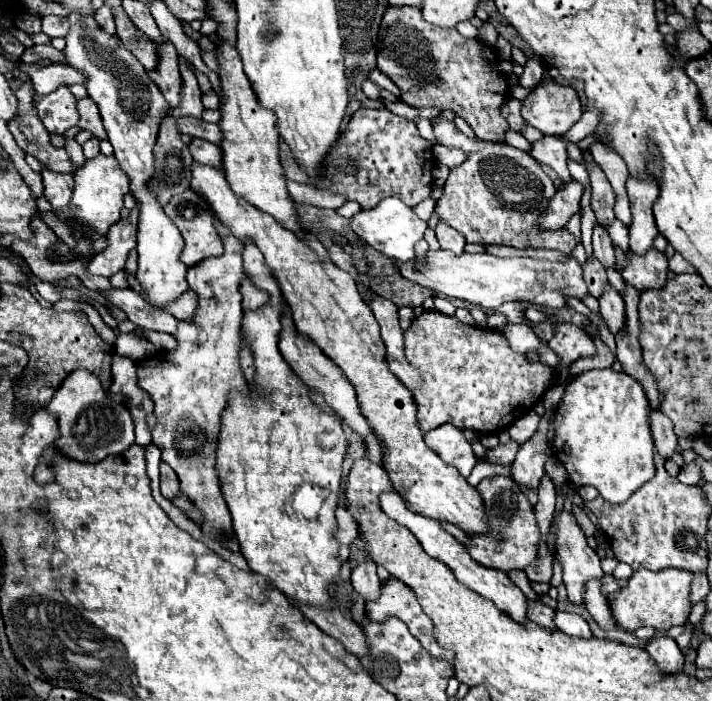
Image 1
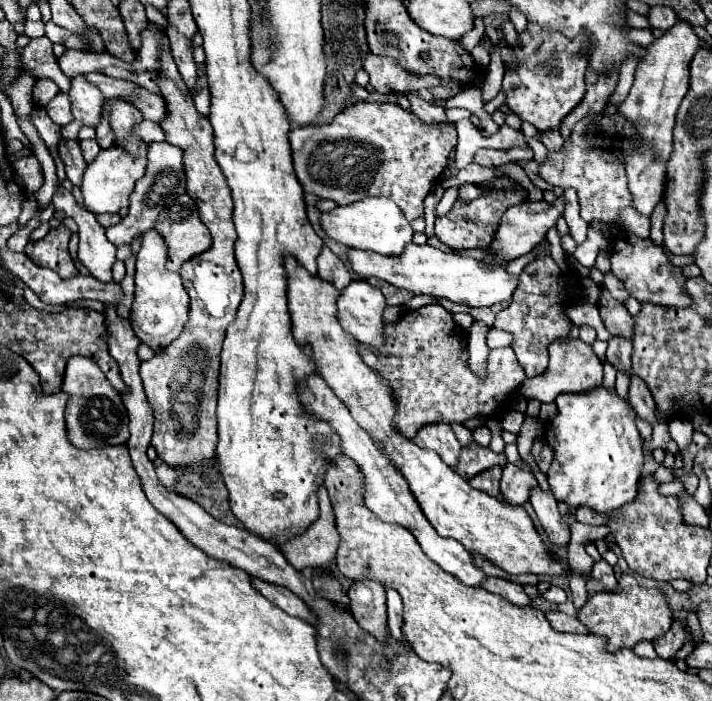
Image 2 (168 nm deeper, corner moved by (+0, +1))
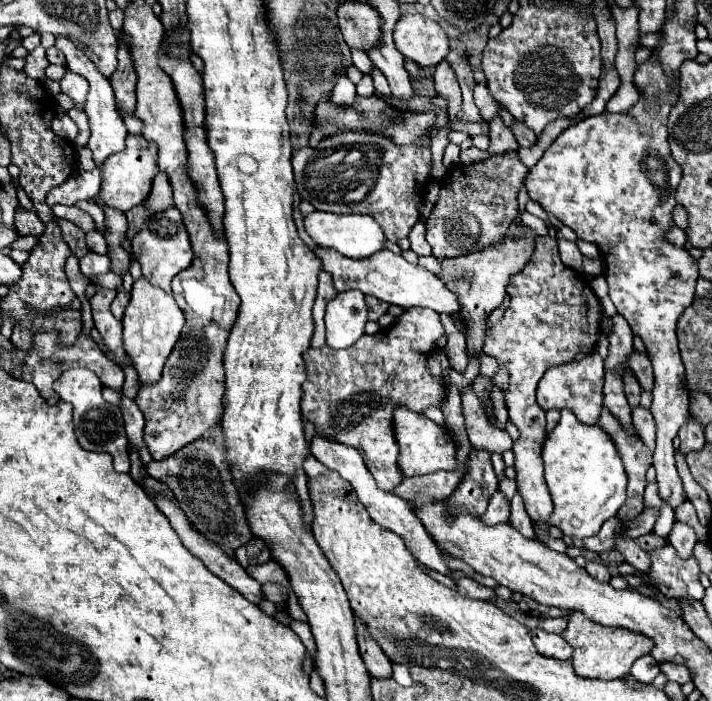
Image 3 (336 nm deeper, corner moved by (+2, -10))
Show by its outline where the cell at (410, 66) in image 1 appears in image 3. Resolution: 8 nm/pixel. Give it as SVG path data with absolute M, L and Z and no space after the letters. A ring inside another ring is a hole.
M348 1L338 7L338 27L352 49L372 51L382 43L380 13L368 3Z

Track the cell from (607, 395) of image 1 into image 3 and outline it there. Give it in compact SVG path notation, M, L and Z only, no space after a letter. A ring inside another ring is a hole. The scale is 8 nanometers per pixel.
M568 409L560 413L562 417L556 429L542 445L544 477L554 501L554 511L548 523L556 525L572 539L584 539L598 535L602 523L614 517L624 505L628 479L618 447L614 447L612 437L598 423L580 423Z

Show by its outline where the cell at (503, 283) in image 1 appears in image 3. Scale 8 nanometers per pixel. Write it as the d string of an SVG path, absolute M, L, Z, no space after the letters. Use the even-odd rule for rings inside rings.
M322 247L316 249L316 255L322 259L324 269L332 273L334 287L338 291L358 289L364 295L374 295L380 301L400 305L404 309L428 307L436 313L448 313L448 315L460 313L458 295L454 291L448 291L448 287L444 287L444 281L438 279L438 275L424 269L422 265L408 263L402 255L396 255L390 249L384 249L384 251L380 251L380 255L372 255L370 259L362 259L362 261L348 259L334 249L322 249Z

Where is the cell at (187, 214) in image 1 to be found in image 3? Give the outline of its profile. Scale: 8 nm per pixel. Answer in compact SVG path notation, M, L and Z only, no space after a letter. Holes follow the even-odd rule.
M172 207L168 211L160 211L160 213L150 215L144 221L140 233L132 239L132 251L142 265L142 273L146 275L146 279L150 283L154 283L156 287L164 289L166 293L170 293L172 277L176 273L180 273L182 269L190 267L192 257L194 257L192 245L190 245L190 239L188 239L188 231L184 227L180 211L176 211L176 207Z

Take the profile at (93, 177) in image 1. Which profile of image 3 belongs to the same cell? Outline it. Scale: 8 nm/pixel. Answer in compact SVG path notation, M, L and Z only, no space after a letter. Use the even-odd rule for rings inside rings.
M128 135L126 149L120 153L114 153L112 157L108 157L104 161L104 165L102 165L102 189L100 189L96 199L108 207L122 211L122 213L140 205L150 193L152 177L158 173L156 159L158 159L158 151L152 143L144 141L142 135Z

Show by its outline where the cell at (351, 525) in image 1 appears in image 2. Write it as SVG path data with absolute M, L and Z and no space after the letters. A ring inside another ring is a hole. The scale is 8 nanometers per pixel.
M320 484L318 488L318 502L320 502L320 516L314 524L310 524L310 530L306 528L304 536L288 540L280 548L280 552L296 570L302 570L306 566L310 568L328 566L336 556L338 532L334 528L332 504L328 500L324 484Z

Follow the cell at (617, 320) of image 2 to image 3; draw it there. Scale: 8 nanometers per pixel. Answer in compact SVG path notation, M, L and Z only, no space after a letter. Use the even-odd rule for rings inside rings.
M632 351L628 355L628 365L634 371L640 387L652 391L652 387L654 387L654 371L652 371L652 363L650 363L648 355L646 353L638 353L638 351Z

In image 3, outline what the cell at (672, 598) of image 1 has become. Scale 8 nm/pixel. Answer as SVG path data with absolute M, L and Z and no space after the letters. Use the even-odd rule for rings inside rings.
M580 611L570 615L568 629L562 635L574 647L572 663L576 667L576 673L592 679L616 679L616 677L628 675L632 663L642 655L648 655L650 649L654 647L652 639L648 639L646 635L640 635L624 627L606 627L606 625L594 623Z

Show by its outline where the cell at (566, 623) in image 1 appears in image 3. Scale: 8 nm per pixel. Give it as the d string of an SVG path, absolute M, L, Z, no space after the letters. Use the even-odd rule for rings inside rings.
M534 629L532 631L536 649L546 655L546 657L556 657L556 659L570 659L572 657L572 645L556 633L548 633L544 629Z

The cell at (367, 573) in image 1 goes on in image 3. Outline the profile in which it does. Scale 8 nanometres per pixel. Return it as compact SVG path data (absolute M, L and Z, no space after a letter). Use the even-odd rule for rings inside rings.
M356 617L356 635L358 635L360 655L364 659L368 673L372 677L378 677L378 679L390 677L392 675L392 663L384 655L384 651L378 647L378 643L372 639L372 635L368 633L368 625L364 625L364 621L360 617Z

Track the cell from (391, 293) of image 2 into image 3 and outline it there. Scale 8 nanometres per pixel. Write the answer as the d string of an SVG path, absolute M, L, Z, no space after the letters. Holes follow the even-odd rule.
M366 297L366 303L368 303L368 309L370 309L370 313L368 313L370 321L378 321L390 309L390 303L384 303L384 301L376 299L376 297Z

